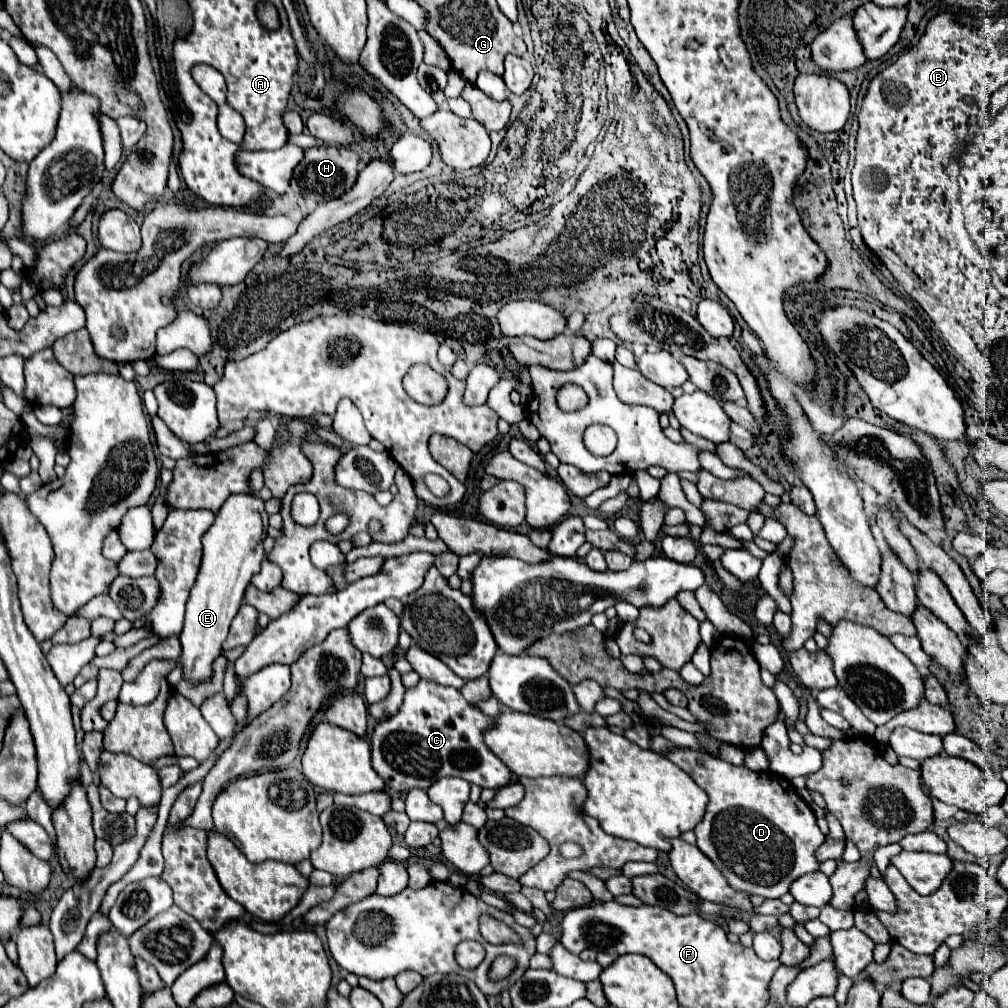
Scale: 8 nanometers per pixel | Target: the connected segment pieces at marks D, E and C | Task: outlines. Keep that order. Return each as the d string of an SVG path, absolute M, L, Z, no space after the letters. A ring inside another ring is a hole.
M681 747L669 751L665 757L677 767L681 767L685 773L689 773L691 779L699 783L701 789L705 789L705 793L709 795L705 817L703 821L699 821L699 825L695 825L693 833L697 837L697 847L701 849L701 853L705 853L713 861L713 865L723 873L723 877L735 891L743 891L747 895L761 895L767 899L779 899L789 891L789 885L795 879L819 869L815 849L825 841L825 835L817 827L817 819L809 805L797 795L797 791L787 779L777 777L771 771L757 773L751 769L741 769L717 757Z
M229 495L217 511L215 523L203 535L203 561L187 599L185 625L179 633L183 679L189 683L205 683L213 677L213 661L221 655L221 645L229 625L243 603L243 593L265 559L263 551L265 509L263 501L253 495Z
M423 681L407 689L397 715L377 723L371 737L373 769L397 793L413 787L429 789L441 777L461 777L479 787L499 789L509 783L511 771L483 745L483 729L493 719L463 699L459 689Z

